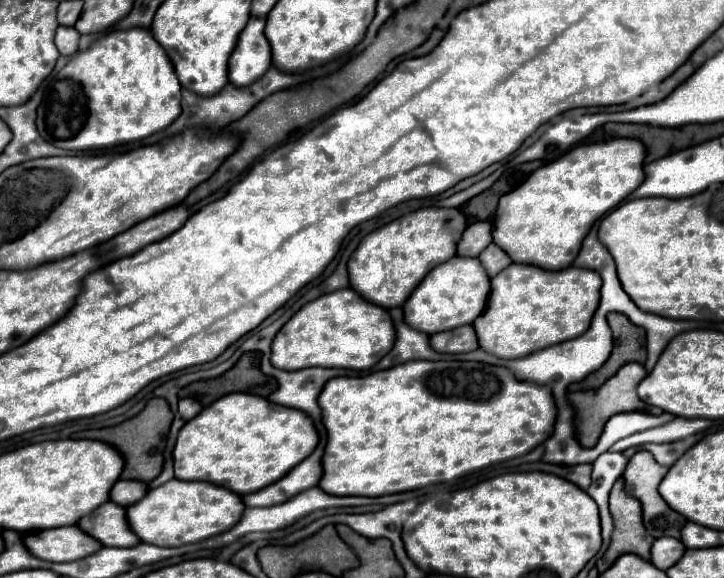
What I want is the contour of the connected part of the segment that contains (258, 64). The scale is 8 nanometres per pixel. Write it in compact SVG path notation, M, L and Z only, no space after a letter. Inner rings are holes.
M251 17L247 27L239 35L239 43L237 43L235 51L231 53L231 59L229 59L229 81L233 85L237 85L237 87L251 85L261 75L265 75L265 71L271 67L271 45L267 43L267 37L263 35L263 27L265 27L265 17Z

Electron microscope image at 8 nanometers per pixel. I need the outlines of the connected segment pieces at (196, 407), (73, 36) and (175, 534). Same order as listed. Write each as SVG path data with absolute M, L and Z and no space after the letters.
M187 397L187 399L181 399L181 401L179 401L179 415L181 415L183 421L193 419L201 409L203 409L201 403L195 401L195 399L189 399L189 397Z
M59 27L57 29L55 45L61 55L73 55L77 51L77 43L79 43L79 33L75 31L75 27Z
M171 479L165 485L149 489L139 503L127 507L129 527L135 529L141 543L155 543L159 547L181 547L197 543L229 531L243 515L243 501L233 491L205 481Z

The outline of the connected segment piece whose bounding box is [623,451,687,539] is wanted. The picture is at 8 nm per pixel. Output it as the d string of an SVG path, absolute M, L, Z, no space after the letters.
M637 451L637 453L629 459L629 465L627 465L625 473L623 473L623 477L625 477L625 491L627 491L631 497L635 497L637 501L641 501L645 529L647 529L649 535L653 535L655 539L657 539L657 537L679 537L683 525L687 523L687 519L685 519L683 515L675 513L675 511L663 501L663 497L661 497L659 491L657 491L657 487L659 487L659 483L661 483L661 479L665 477L667 471L669 471L667 467L655 463L655 459L653 459L653 455L651 455L649 451Z

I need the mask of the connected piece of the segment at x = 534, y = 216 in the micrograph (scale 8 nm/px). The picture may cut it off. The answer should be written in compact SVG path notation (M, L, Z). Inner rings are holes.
M611 139L605 143L579 145L571 149L563 157L533 171L523 185L499 199L491 229L493 243L499 243L499 247L503 247L503 251L511 255L513 263L525 263L547 271L567 269L575 261L581 241L591 229L591 225L643 183L643 159L645 147L637 139Z

